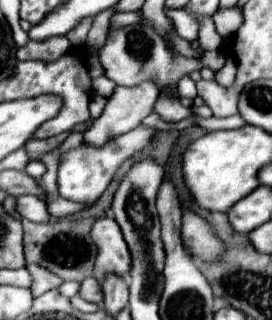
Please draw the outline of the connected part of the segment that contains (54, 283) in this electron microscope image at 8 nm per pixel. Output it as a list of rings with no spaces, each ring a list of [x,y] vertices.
[[[27,264],[27,270],[29,270],[29,274],[33,276],[33,286],[31,286],[33,296],[41,296],[43,292],[57,288],[57,286],[63,282],[59,276],[49,274],[45,268],[41,268],[41,266],[37,266],[37,264]]]

